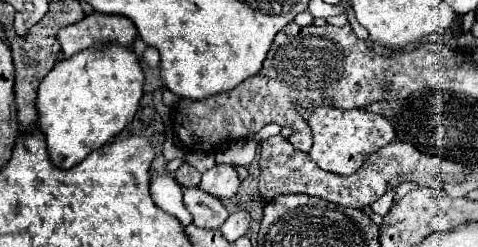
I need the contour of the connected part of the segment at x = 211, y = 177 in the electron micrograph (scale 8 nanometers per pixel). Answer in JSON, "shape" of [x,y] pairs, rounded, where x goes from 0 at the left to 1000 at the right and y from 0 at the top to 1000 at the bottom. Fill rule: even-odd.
{"shape":[[[452,668],[439,692],[431,692],[414,741],[427,781],[456,798],[456,806],[481,806],[494,789],[502,757],[502,725],[485,668]]]}

